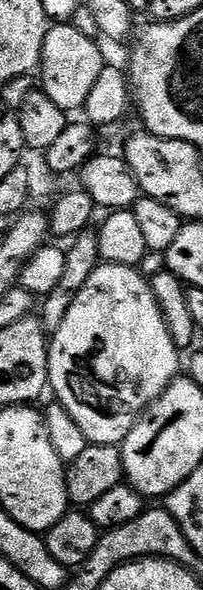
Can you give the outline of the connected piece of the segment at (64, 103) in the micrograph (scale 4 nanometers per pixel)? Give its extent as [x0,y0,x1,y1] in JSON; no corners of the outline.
[40,24,104,112]

